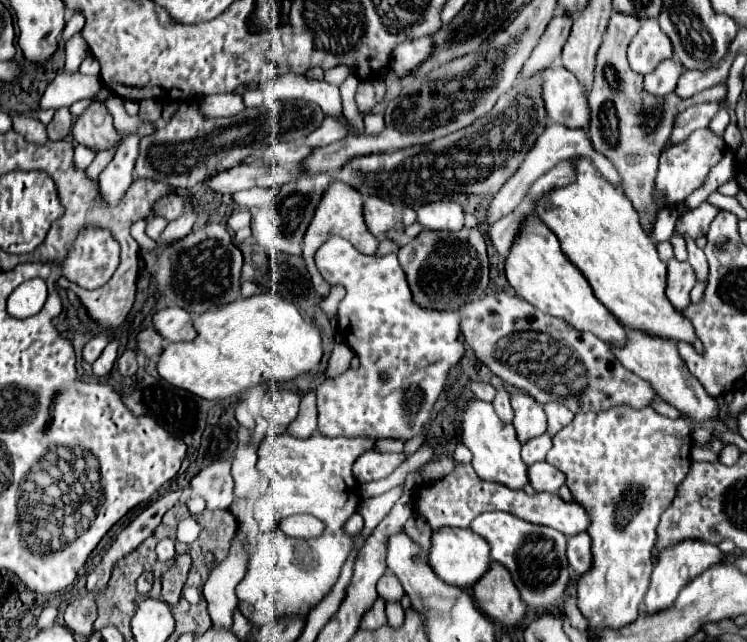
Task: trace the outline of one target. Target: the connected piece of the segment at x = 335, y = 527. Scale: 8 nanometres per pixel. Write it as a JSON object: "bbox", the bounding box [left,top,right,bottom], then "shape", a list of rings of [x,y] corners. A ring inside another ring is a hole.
{"bbox":[236,433,374,625],"shape":[[[282,433],[282,435],[268,435],[262,441],[262,445],[258,447],[258,469],[270,479],[270,487],[266,495],[260,497],[254,505],[254,517],[260,519],[260,535],[258,535],[256,549],[252,551],[252,557],[248,561],[246,575],[236,587],[238,607],[252,625],[266,625],[266,621],[278,619],[282,615],[306,617],[310,609],[318,605],[332,591],[332,585],[338,581],[344,561],[354,549],[354,537],[344,531],[344,525],[350,519],[350,515],[358,511],[360,501],[362,501],[360,487],[356,485],[354,475],[352,475],[352,463],[366,449],[372,449],[372,447],[374,447],[374,441],[364,439],[364,437],[356,437],[356,439],[324,437],[320,433],[314,433],[308,439],[294,439],[292,435]],[[264,505],[274,505],[274,519],[276,519],[276,527],[266,533],[264,533]],[[296,513],[308,513],[320,519],[324,523],[322,535],[312,537],[312,539],[296,539],[296,537],[284,535],[278,523],[284,517],[296,515]]]}

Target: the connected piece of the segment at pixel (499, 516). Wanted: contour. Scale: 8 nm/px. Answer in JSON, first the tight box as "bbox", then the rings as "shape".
{"bbox":[470,511,570,611],"shape":[[[498,511],[478,515],[472,521],[470,529],[488,541],[492,559],[502,563],[510,571],[522,595],[522,601],[528,607],[536,611],[548,611],[566,595],[566,589],[570,585],[566,535],[562,535],[556,529],[548,529],[544,525],[532,525],[528,521],[512,517],[510,513],[498,513]]]}

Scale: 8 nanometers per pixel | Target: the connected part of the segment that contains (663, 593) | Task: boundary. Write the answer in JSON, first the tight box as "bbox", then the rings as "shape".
{"bbox":[644,541,724,613],"shape":[[[678,541],[676,545],[672,545],[672,549],[664,549],[664,553],[660,553],[654,571],[652,571],[652,581],[650,581],[650,589],[646,593],[644,605],[648,613],[666,609],[674,603],[674,599],[678,597],[680,589],[692,581],[696,575],[700,575],[704,569],[720,563],[724,559],[722,551],[716,545],[708,545],[704,541]]]}

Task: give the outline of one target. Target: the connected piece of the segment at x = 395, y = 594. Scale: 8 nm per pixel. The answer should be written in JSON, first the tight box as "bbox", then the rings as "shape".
{"bbox":[378,573,404,601],"shape":[[[384,573],[382,579],[378,581],[378,595],[384,601],[400,601],[404,595],[404,589],[402,589],[400,581],[396,581],[396,577],[392,577],[392,573]]]}

